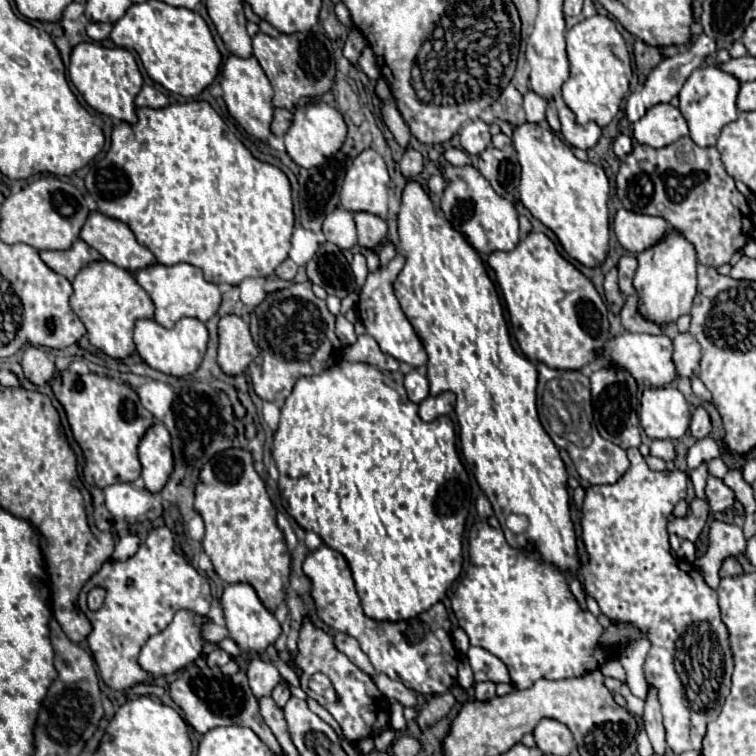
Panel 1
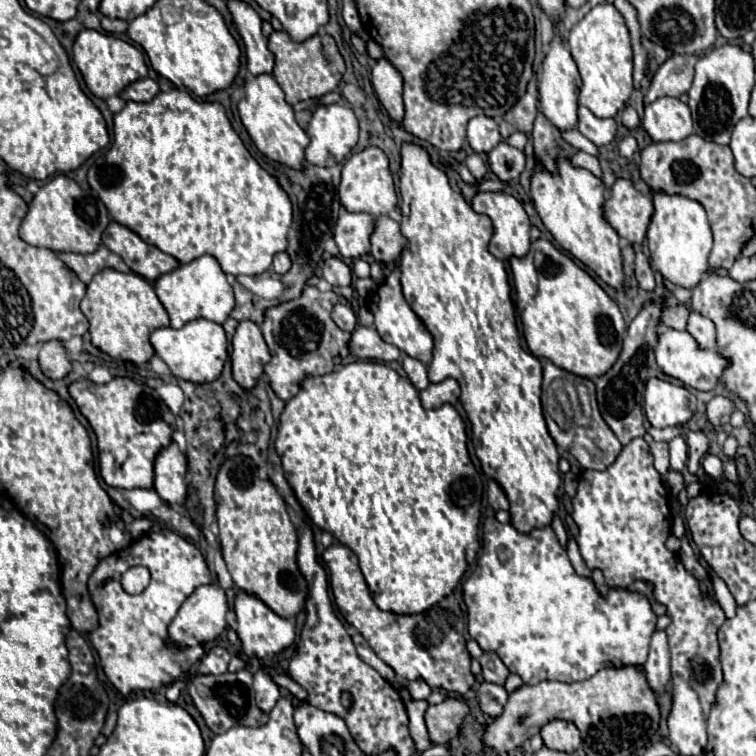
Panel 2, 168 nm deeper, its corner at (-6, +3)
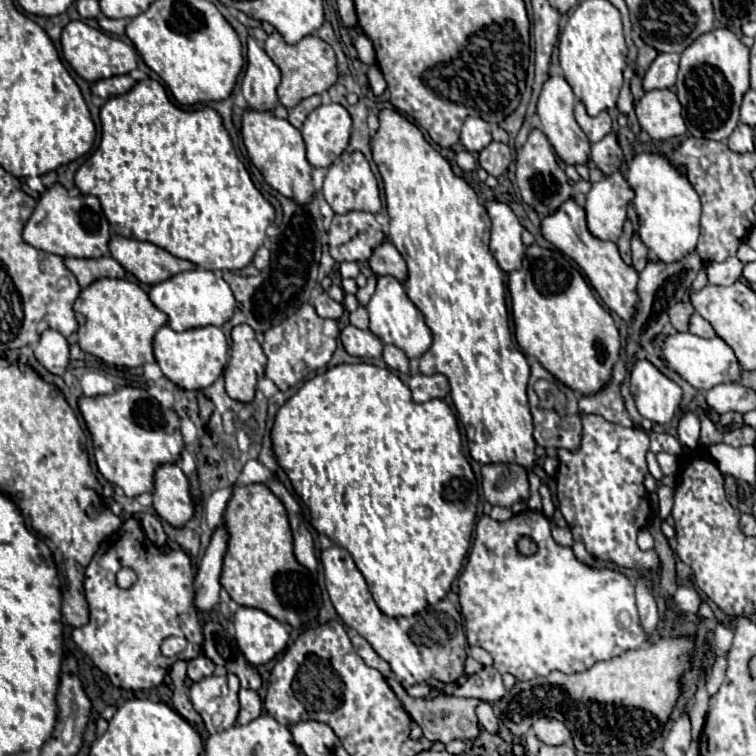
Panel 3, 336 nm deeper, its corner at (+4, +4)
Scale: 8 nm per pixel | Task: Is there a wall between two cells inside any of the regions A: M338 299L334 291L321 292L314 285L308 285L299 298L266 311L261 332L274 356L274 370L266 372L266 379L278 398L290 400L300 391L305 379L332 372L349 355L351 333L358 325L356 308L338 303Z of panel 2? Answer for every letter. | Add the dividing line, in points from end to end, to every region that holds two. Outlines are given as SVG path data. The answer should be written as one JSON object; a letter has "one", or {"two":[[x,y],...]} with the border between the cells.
{"A":{"two":[[337,302],[330,310],[330,317],[339,327],[350,333]]}}

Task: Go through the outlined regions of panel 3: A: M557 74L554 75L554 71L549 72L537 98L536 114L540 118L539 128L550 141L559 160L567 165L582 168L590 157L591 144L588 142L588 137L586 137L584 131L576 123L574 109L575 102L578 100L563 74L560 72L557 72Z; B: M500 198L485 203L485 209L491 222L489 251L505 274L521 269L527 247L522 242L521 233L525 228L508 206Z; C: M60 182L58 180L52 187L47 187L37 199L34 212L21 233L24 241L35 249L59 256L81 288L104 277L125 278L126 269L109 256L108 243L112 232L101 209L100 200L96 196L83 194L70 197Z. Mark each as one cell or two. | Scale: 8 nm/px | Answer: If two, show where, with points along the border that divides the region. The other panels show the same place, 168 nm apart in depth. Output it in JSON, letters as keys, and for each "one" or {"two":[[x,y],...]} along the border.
{"A":"one","B":"one","C":{"two":[[108,256],[66,256],[62,259]]}}

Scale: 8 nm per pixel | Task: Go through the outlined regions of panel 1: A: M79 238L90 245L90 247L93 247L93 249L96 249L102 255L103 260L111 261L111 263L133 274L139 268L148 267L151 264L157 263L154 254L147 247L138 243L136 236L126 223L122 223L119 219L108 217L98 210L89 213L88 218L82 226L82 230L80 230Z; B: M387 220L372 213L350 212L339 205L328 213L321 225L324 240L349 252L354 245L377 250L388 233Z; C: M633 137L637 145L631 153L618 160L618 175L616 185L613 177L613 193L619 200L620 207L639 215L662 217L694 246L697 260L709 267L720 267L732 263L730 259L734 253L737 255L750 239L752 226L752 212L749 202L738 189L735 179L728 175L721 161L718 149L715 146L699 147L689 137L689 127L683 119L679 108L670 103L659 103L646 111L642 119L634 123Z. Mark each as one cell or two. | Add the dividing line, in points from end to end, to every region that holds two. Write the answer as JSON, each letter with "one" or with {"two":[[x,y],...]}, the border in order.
{"A":"one","B":{"two":[[353,212],[352,218],[356,229],[357,243]]},"C":{"two":[[688,136],[682,136],[659,148],[643,143],[638,144]]}}

